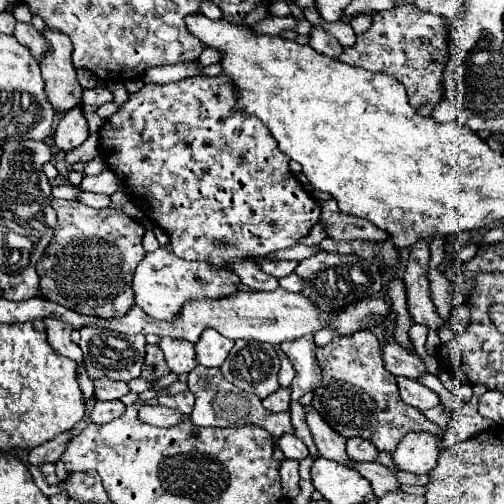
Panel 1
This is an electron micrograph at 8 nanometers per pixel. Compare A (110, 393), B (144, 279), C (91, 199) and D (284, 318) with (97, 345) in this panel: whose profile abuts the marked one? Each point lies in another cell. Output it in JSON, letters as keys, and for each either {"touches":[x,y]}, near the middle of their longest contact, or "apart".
{"A":{"touches":[111,378]},"B":"apart","C":"apart","D":{"touches":[122,333]}}

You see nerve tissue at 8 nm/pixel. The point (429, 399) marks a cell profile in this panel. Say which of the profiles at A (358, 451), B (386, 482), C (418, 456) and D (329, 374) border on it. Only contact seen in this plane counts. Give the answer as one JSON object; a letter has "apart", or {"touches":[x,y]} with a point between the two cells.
{"A":"apart","B":"apart","C":"apart","D":{"touches":[403,400]}}

